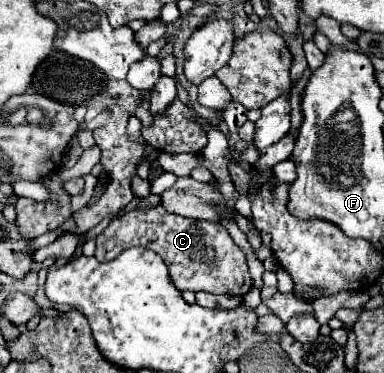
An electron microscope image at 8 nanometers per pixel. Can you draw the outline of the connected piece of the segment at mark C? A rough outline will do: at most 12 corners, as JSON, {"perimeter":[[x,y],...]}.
{"perimeter":[[162,206],[114,218],[94,258],[160,254],[180,292],[246,294],[246,256],[222,224]]}

